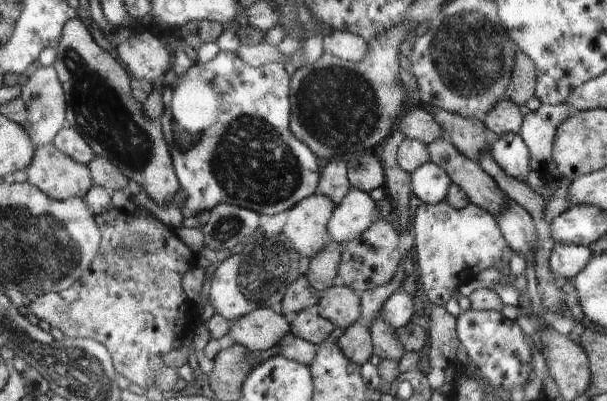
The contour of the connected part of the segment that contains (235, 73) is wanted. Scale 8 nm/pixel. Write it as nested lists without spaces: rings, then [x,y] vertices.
[[[219,50],[209,63],[192,62],[181,79],[169,80],[171,101],[160,117],[163,133],[171,141],[175,167],[179,169],[185,201],[179,207],[182,217],[195,217],[223,203],[247,208],[258,214],[275,215],[313,196],[319,187],[319,165],[310,146],[299,141],[290,129],[290,75],[282,63],[270,62],[253,67],[233,52]]]

